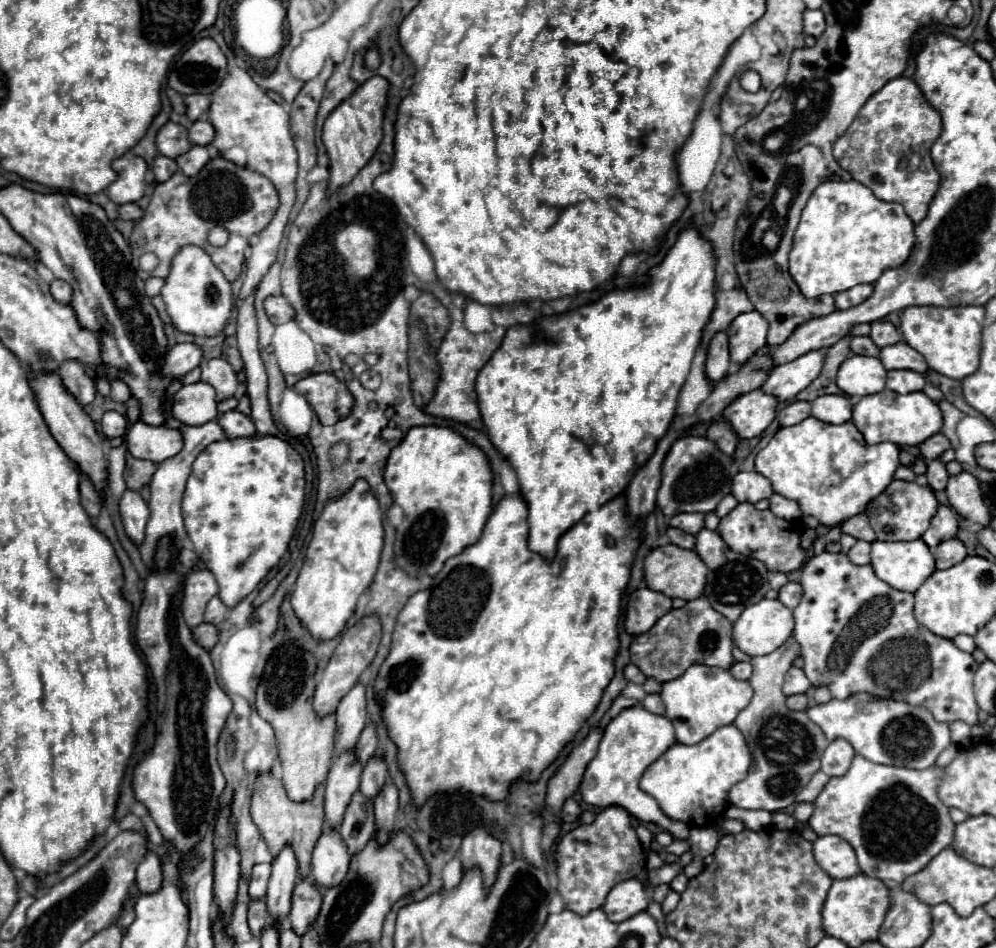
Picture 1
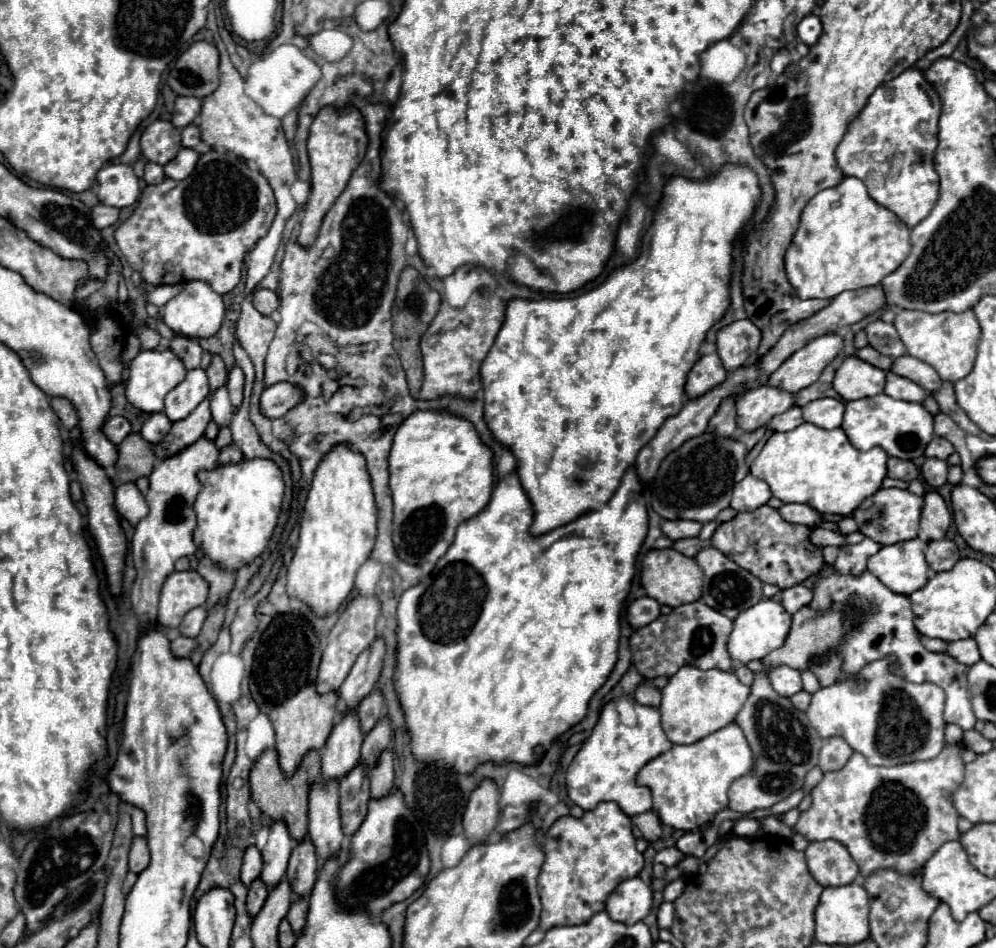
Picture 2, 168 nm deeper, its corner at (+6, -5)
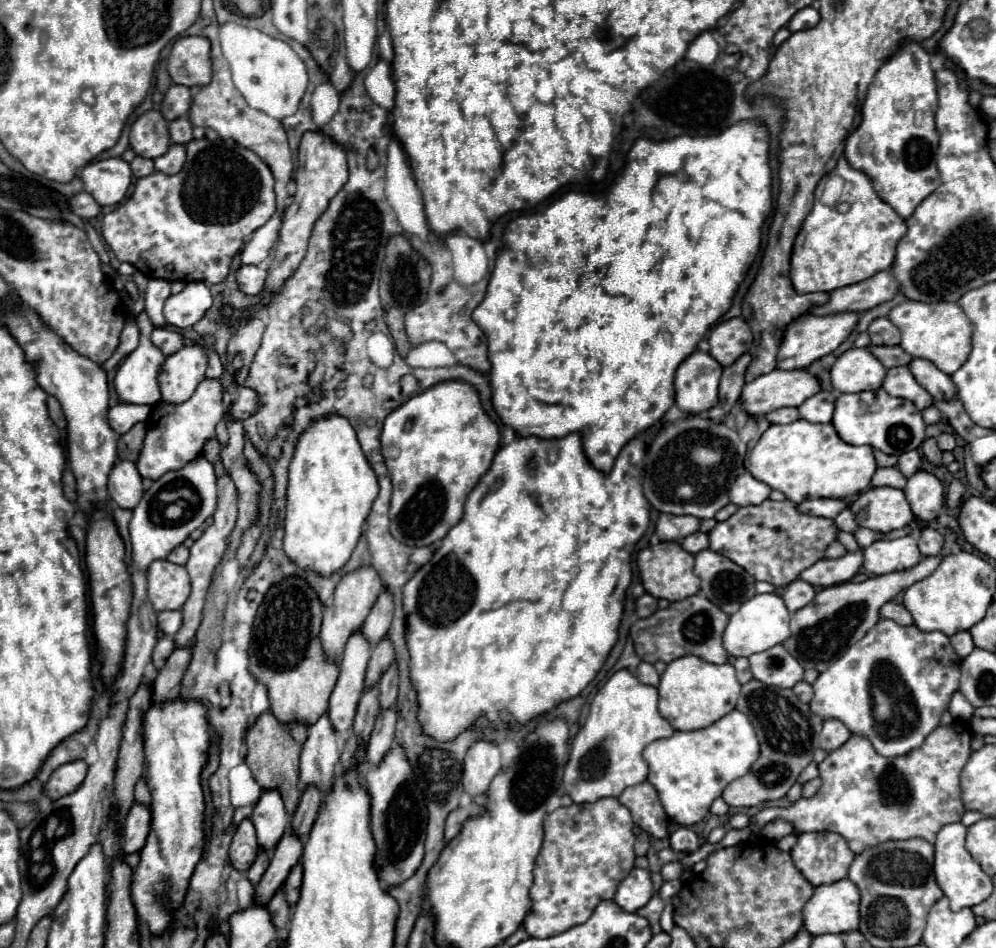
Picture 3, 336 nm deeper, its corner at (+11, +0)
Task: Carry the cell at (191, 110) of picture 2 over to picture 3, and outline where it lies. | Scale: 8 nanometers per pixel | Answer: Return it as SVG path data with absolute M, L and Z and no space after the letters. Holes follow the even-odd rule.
M172 85L160 103L160 113L164 115L166 121L174 121L186 115L190 105L192 105L192 91L188 87Z

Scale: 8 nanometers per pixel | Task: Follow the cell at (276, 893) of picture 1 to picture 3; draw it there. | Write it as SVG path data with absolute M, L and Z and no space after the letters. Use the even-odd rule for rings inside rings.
M264 789L250 815L260 847L272 851L288 829L288 813L278 789Z

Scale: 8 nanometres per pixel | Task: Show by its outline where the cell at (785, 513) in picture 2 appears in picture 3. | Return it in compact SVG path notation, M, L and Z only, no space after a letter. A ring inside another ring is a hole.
M806 499L806 501L800 503L798 509L802 513L810 513L810 515L834 519L846 507L848 507L848 503L844 499Z

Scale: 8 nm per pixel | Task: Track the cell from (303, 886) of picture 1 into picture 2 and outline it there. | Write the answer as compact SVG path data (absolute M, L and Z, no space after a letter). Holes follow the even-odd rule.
M303 840L295 846L287 868L287 880L289 884L293 884L293 896L307 898L313 890L313 884L317 882L317 874L319 858L315 854L315 848L309 840Z

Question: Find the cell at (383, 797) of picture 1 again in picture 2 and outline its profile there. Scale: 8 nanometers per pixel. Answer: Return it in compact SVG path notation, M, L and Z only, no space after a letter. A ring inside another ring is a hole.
M385 750L379 756L379 762L369 772L371 778L371 798L389 796L393 790L393 752Z

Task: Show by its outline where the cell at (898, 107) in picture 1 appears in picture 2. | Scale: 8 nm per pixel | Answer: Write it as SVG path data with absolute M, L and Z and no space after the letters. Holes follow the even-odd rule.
M909 68L901 76L881 84L865 108L857 114L857 118L851 120L845 138L835 150L837 164L845 176L855 176L859 178L867 190L869 196L889 208L891 212L897 214L899 220L903 220L909 228L919 224L935 206L939 198L939 176L933 168L933 154L937 148L937 122L941 114L941 100L933 86L925 80L921 70Z

